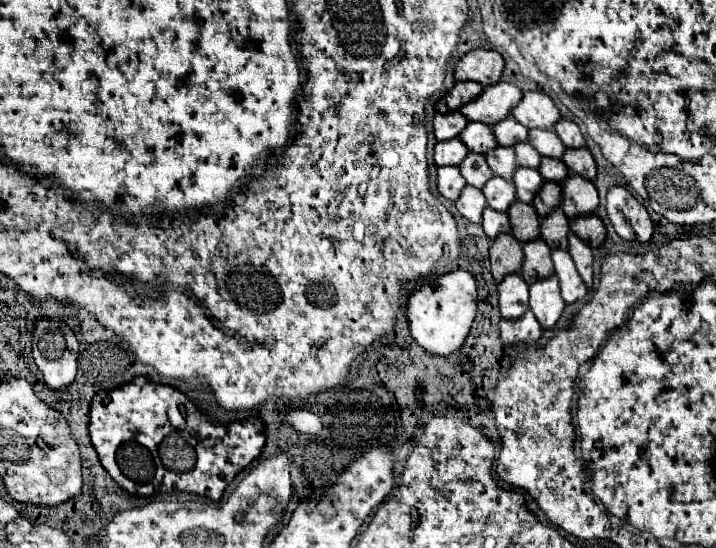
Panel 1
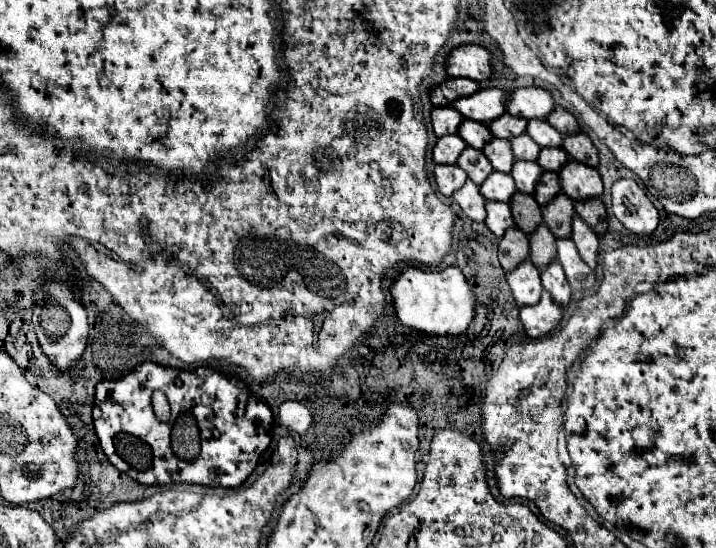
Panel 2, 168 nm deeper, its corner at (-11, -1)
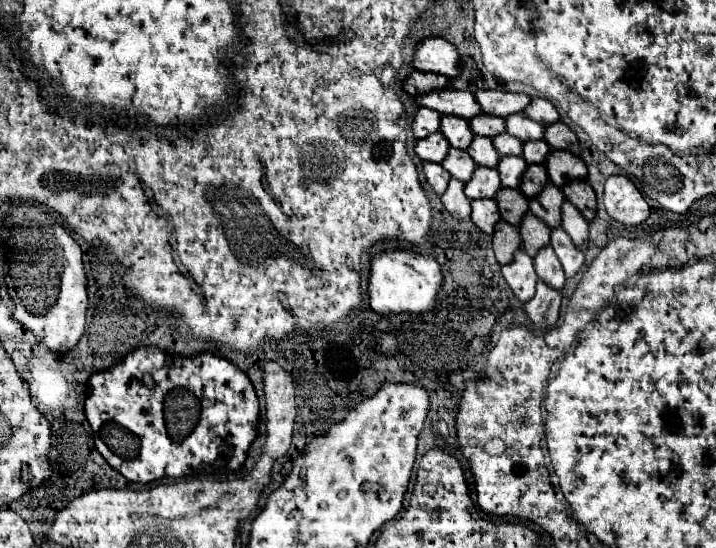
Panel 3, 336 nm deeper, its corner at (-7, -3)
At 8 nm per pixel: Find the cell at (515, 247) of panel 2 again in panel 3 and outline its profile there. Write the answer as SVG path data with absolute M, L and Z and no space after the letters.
M499 220L493 232L493 250L499 260L499 264L509 264L513 260L513 254L521 248L521 236L519 230L505 220Z

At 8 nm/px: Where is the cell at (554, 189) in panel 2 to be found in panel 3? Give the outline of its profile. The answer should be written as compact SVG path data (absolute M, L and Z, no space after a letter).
M529 164L529 166L527 166L527 172L521 176L519 188L521 188L521 192L523 192L527 198L531 198L531 196L539 194L541 188L543 188L547 182L549 182L549 180L547 180L547 170L545 170L545 166L543 166L543 164Z

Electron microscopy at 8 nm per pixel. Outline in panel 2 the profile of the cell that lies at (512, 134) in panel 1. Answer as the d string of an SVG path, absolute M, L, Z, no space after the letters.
M503 114L501 118L497 118L497 120L493 120L493 122L489 124L489 130L491 130L491 134L493 134L495 138L511 140L511 138L515 138L515 136L519 136L519 134L525 134L525 130L527 130L527 120L515 118L515 116L511 116L511 114Z

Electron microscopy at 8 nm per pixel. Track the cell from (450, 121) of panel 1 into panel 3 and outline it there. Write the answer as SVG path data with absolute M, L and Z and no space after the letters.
M417 108L415 116L413 116L413 136L415 138L425 138L429 134L433 134L435 130L439 130L439 120L441 114L429 108Z

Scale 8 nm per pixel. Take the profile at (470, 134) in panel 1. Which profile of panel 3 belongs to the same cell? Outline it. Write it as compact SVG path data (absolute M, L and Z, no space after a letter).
M451 114L441 116L439 132L447 138L447 142L453 148L461 148L461 150L465 150L473 140L473 132L471 132L467 120L463 120L459 116L451 116Z

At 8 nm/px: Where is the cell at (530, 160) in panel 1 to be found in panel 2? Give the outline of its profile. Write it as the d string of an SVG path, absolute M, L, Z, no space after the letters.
M527 134L513 138L511 146L513 146L513 154L517 160L529 160L529 162L535 162L539 156L539 150L541 150L537 146L537 142L531 140L531 136L527 136Z

